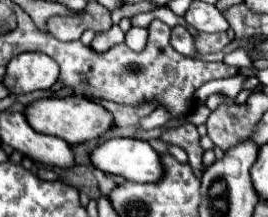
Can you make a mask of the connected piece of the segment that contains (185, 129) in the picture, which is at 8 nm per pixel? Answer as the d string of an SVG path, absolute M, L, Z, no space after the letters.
M183 123L181 127L175 127L175 129L167 129L161 139L167 143L167 145L179 145L181 149L185 149L185 153L189 155L189 165L193 167L195 175L201 177L201 161L203 161L203 147L199 143L199 133L197 133L197 127L191 125L191 123Z

